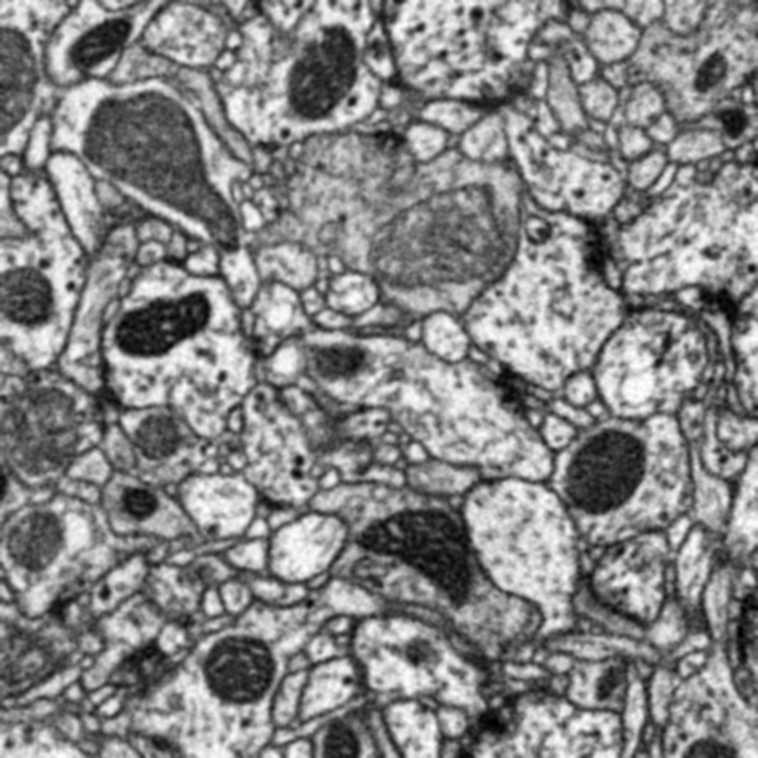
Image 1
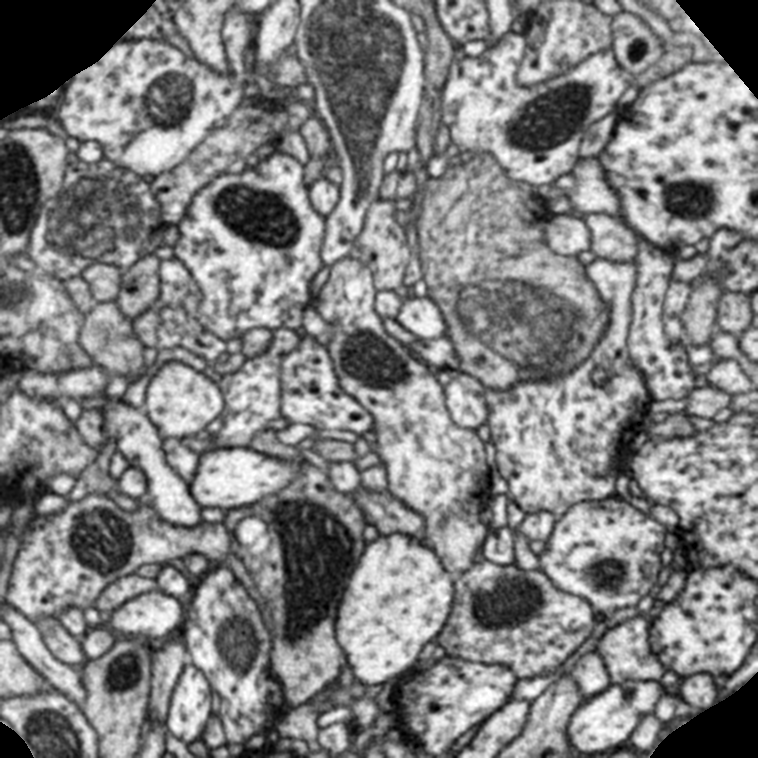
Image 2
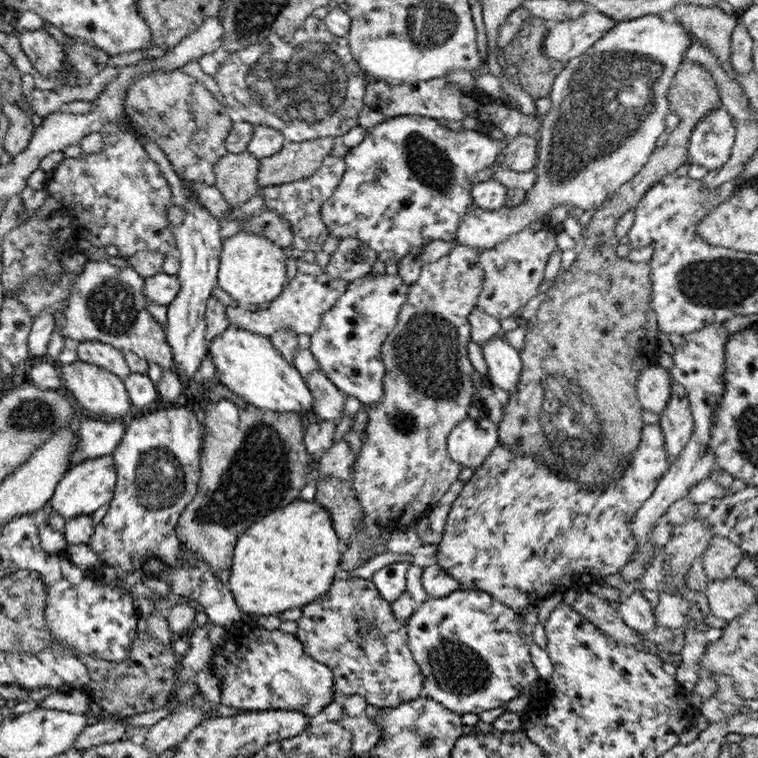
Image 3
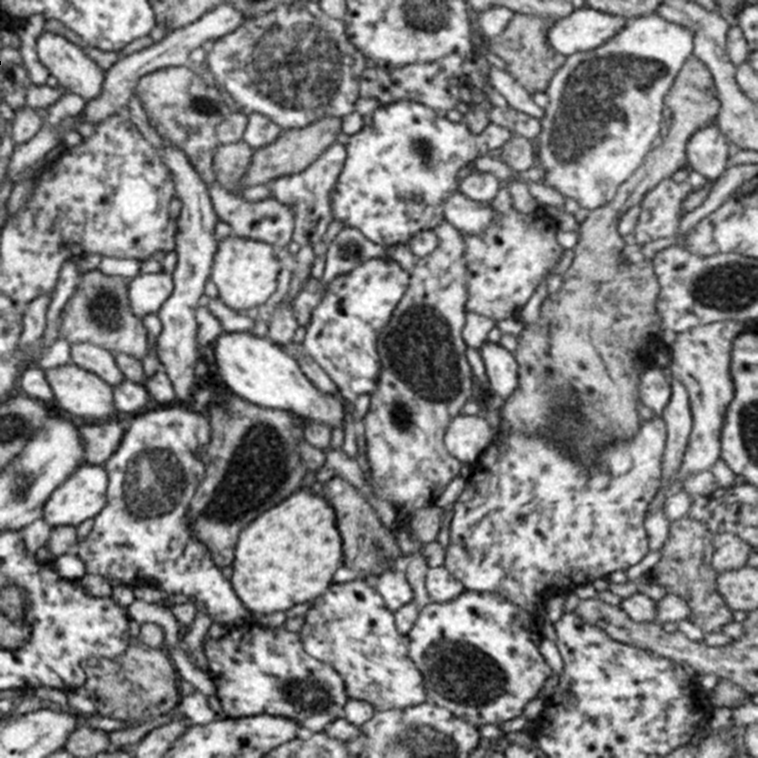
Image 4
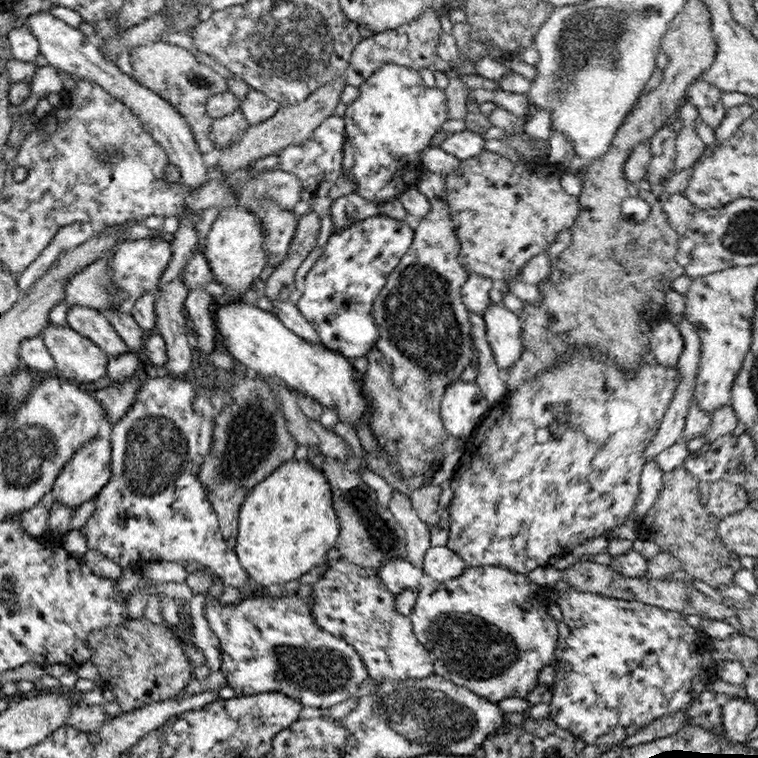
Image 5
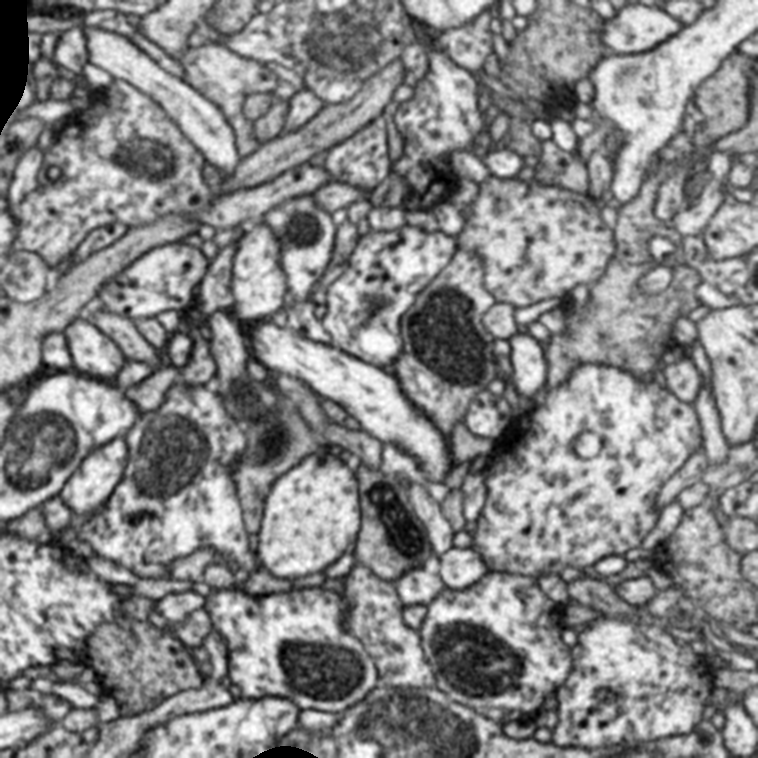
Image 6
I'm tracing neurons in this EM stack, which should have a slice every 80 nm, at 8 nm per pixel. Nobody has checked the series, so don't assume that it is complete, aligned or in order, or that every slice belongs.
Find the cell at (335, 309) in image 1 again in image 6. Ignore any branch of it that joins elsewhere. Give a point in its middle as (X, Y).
(529, 366)

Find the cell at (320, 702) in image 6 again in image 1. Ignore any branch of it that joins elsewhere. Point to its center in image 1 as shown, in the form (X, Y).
(631, 576)

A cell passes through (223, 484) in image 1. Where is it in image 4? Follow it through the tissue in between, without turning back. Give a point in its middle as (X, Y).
(245, 271)

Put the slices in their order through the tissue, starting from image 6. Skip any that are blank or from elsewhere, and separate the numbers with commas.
6, 5, 4, 3, 2, 1

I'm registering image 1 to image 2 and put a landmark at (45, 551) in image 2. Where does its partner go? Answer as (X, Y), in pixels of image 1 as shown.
(200, 711)

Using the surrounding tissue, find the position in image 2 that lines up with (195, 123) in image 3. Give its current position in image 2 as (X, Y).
(36, 315)

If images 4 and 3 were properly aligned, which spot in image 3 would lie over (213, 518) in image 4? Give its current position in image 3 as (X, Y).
(214, 519)

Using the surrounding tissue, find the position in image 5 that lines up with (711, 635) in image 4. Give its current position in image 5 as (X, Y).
(712, 583)

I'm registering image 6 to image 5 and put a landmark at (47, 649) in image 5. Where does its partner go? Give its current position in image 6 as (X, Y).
(52, 650)

